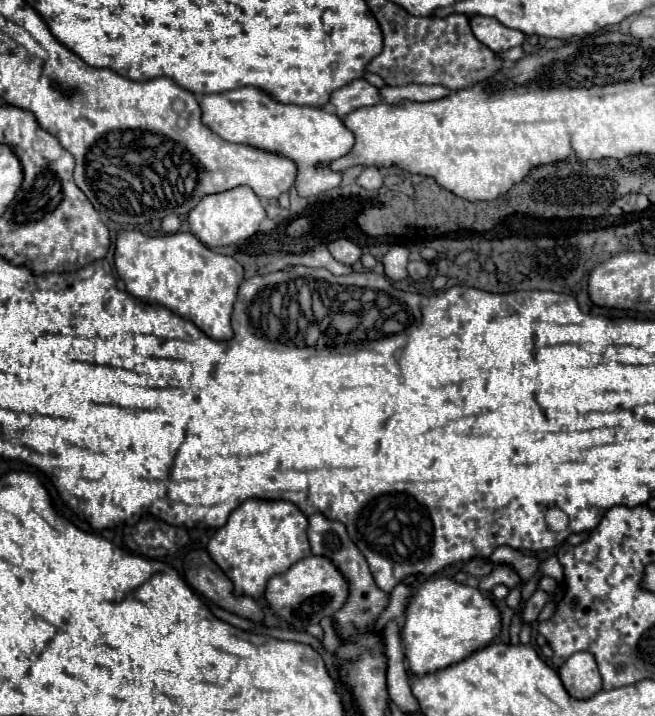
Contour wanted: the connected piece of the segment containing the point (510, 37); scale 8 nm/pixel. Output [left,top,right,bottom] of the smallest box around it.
[470,15,526,51]

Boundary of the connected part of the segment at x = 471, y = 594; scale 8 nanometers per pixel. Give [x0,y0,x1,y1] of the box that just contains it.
[402,577,502,675]

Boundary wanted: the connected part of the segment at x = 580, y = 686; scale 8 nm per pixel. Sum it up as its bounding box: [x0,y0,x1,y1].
[558,651,602,699]

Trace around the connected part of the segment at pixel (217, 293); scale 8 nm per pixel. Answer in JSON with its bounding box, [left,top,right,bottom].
[114,229,244,341]

